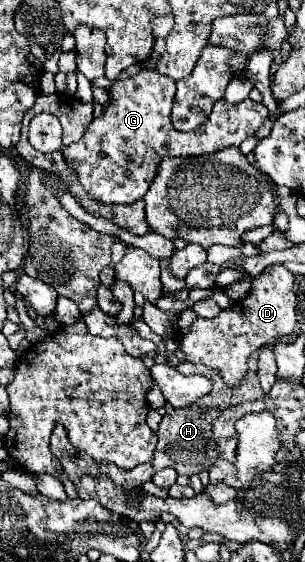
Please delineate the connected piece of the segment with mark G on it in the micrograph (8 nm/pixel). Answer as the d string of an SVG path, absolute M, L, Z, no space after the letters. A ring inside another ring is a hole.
M142 69L138 75L132 75L130 79L124 81L114 81L112 87L108 89L110 93L110 103L104 107L100 117L94 117L94 121L88 125L88 131L78 143L72 143L68 147L62 147L64 159L70 163L70 167L78 173L82 187L100 203L134 203L144 197L146 189L150 187L150 181L156 177L158 171L158 161L166 155L170 157L190 157L190 155L204 155L204 153L214 153L226 147L238 147L246 137L254 135L256 129L264 123L268 117L268 109L264 103L256 103L252 99L244 99L242 103L226 103L224 99L218 101L208 115L208 119L190 133L180 133L172 127L170 121L170 109L172 109L172 99L176 93L176 85L172 79L166 75L146 71Z

